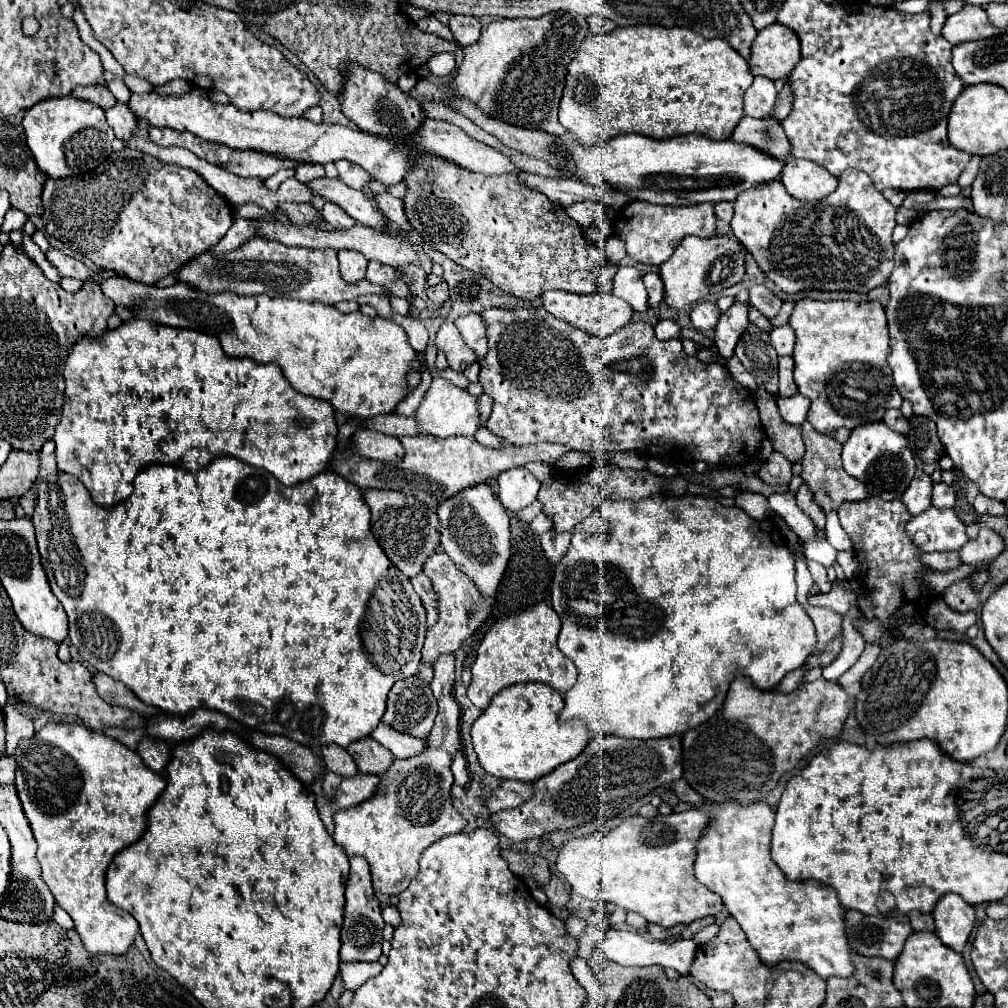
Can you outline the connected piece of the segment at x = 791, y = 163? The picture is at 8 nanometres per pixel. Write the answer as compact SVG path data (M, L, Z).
M797 158L787 160L781 182L793 198L805 202L817 202L837 188L837 178L831 176L825 168L811 160Z

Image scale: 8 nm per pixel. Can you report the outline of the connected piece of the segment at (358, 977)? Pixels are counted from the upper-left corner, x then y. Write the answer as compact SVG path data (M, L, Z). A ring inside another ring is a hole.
M341 962L341 978L347 990L357 990L383 970L381 962Z

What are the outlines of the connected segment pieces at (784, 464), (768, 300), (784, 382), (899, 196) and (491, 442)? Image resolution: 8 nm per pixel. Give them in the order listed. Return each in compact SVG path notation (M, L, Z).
M773 452L761 466L757 474L765 484L789 484L793 474L791 474L791 462L783 456Z
M751 286L749 290L751 290L751 300L749 300L749 302L751 302L761 314L765 314L769 320L775 318L777 312L779 312L779 308L781 308L781 304L783 304L783 300L777 298L767 286Z
M781 356L779 358L779 396L787 398L797 394L797 386L793 380L793 358Z
M885 188L881 194L883 194L893 206L901 206L903 200L905 200L905 196L907 196L907 192L903 192L903 190L895 190L895 188Z
M479 428L479 430L475 432L475 438L477 438L477 442L481 442L483 446L503 446L503 444L507 444L507 442L503 442L501 438L495 438L495 434L491 434L487 428Z

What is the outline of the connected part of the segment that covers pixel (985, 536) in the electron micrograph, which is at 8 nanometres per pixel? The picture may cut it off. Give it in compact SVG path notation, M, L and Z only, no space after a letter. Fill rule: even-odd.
M981 526L979 536L975 540L967 540L967 544L959 550L961 564L981 564L993 560L1001 554L1001 536L987 526Z

